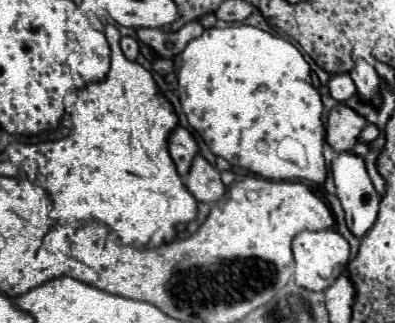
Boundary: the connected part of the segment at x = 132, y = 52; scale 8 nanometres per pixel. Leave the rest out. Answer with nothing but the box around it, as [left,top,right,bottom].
[122,37,138,61]

